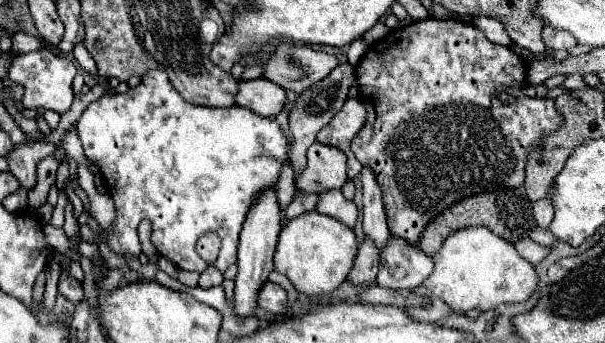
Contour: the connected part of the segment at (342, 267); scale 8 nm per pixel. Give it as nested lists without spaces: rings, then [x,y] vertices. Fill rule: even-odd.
[[[311,211],[299,215],[281,229],[277,251],[275,251],[275,271],[287,275],[291,283],[305,295],[321,295],[335,291],[349,275],[359,243],[343,221],[329,215]]]

